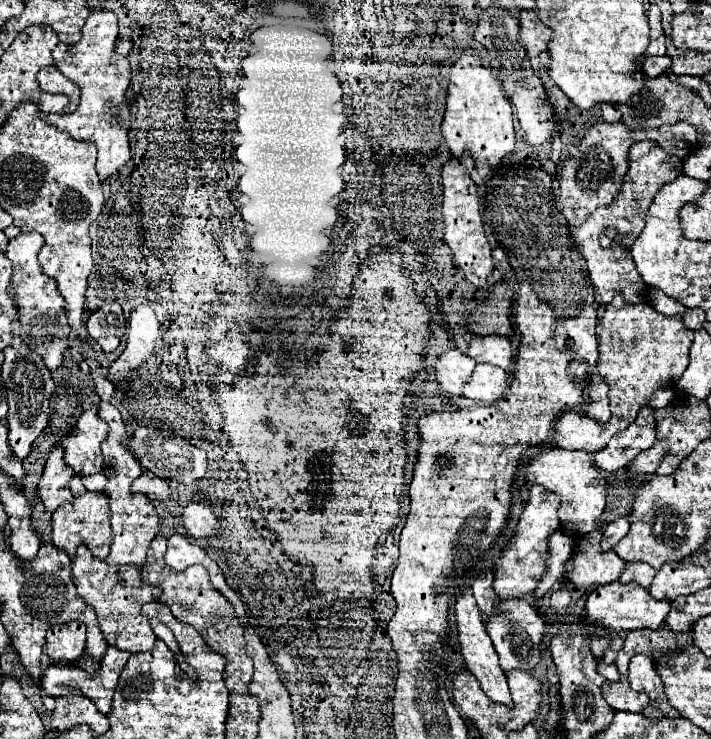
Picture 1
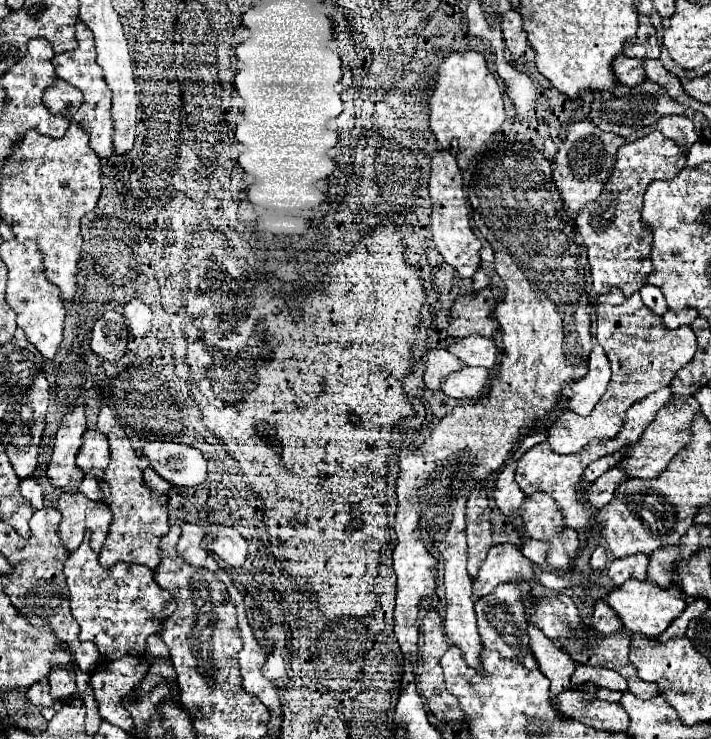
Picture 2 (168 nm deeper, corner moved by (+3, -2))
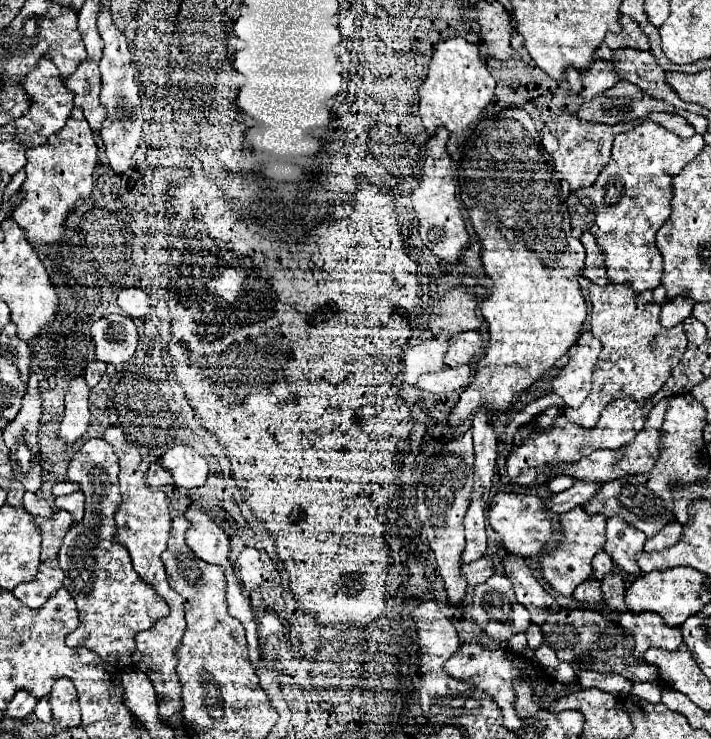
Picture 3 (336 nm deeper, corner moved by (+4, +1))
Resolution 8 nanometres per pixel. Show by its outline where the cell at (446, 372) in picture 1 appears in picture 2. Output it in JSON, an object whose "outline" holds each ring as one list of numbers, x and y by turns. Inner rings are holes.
{"outline":[[431,350,425,356,425,384,431,390,441,390,441,382,443,378,447,378,447,374,453,374,461,368,459,358,455,358,451,352,447,350]]}

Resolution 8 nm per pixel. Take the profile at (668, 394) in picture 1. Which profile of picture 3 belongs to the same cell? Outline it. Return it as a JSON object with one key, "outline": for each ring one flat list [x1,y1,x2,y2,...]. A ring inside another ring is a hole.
{"outline":[[616,399,614,403,608,403,606,409,602,411,596,427,592,429,584,429,578,427,574,423,570,423,564,413,558,413,554,425,546,431,528,431,522,433,522,443,516,445,512,449,512,453,508,455,508,475,510,479,516,479,522,469,530,469,530,467,540,467,540,465,560,465,560,463,574,463,584,455,590,455,596,449,620,449,622,445,630,443,638,431,642,431,646,415,652,409,652,401,646,399,646,403,638,403,634,399]]}

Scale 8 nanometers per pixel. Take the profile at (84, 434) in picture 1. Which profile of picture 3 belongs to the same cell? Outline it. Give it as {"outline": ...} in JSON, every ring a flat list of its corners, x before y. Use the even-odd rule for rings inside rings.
{"outline":[[88,439,68,465,68,481,80,485,80,491,86,495,86,509,84,509,84,519,80,523,74,523,70,531,64,535,58,553,60,567,64,571,64,587,70,591,72,599,76,601,78,615,80,615,80,627,78,631,66,637,66,643,70,647,86,647,98,653,108,663,124,669,132,665,132,653,136,651,136,635,140,631,150,629,156,621,166,617,168,605,156,595,152,587,140,581,140,577,132,569,128,551,122,545,114,543,114,531,116,531,114,513,118,511,120,491,118,491,118,457,114,455,110,443,106,443,104,439]]}

